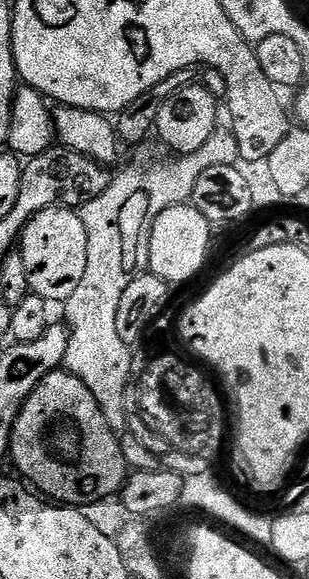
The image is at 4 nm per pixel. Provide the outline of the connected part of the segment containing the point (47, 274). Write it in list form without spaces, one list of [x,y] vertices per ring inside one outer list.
[[[51,207],[35,215],[24,226],[24,234],[18,240],[18,257],[24,262],[29,292],[42,297],[49,305],[67,303],[86,273],[87,244],[86,225],[82,225],[79,210]]]

